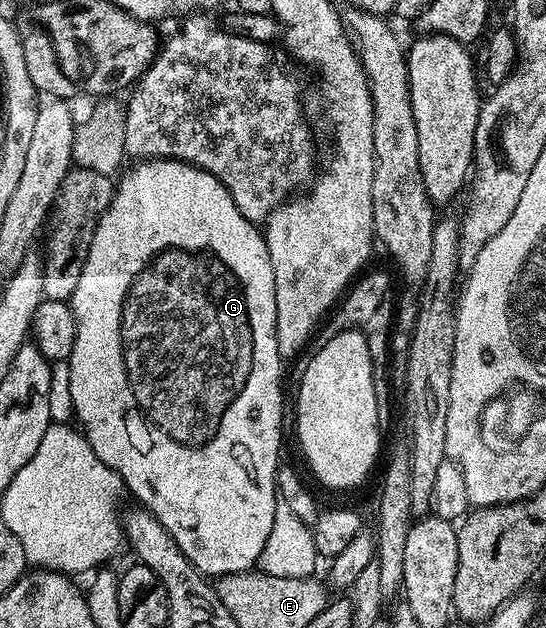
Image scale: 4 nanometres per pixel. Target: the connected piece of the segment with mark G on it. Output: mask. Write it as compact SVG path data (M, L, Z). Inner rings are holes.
M153 158L135 163L133 166L135 168L122 181L120 179L117 181L112 202L105 214L98 220L96 234L92 234L92 246L88 250L88 258L84 262L84 271L80 274L80 283L68 301L72 314L76 318L76 342L72 346L72 354L69 358L74 415L86 441L90 443L92 450L96 450L96 458L100 458L100 462L104 462L104 466L108 466L120 477L123 485L128 489L129 495L131 492L138 499L135 501L146 511L152 513L160 522L160 526L164 526L164 530L168 530L170 537L177 542L180 550L203 576L217 578L237 572L249 572L257 565L260 554L268 542L268 534L272 534L272 522L280 499L275 489L275 480L280 465L278 451L282 448L282 364L284 364L284 358L278 352L276 342L276 278L272 270L266 238L260 231L259 225L244 218L244 214L240 214L236 202L232 202L232 194L228 194L226 187L215 176L208 174L202 168L197 168L194 164L185 164L183 160L155 160Z

